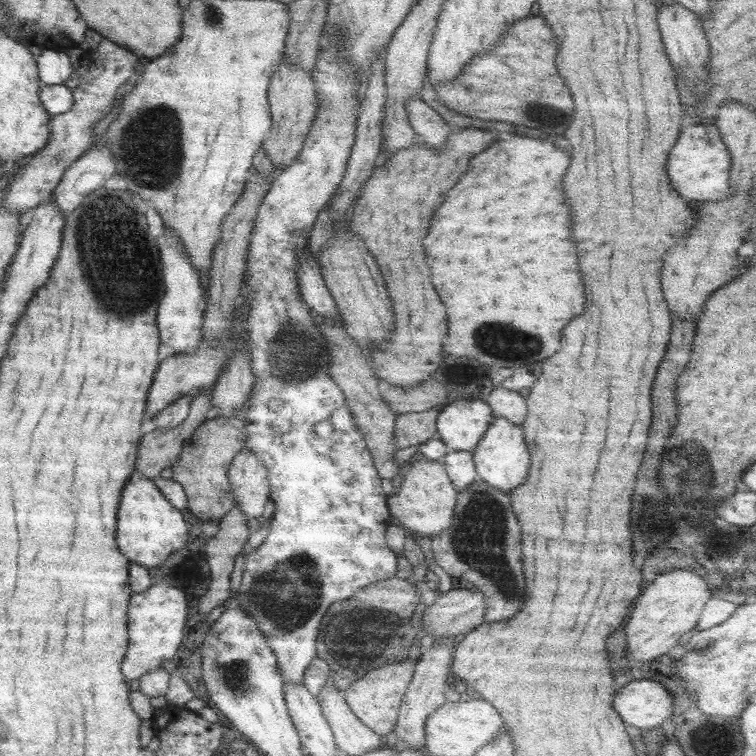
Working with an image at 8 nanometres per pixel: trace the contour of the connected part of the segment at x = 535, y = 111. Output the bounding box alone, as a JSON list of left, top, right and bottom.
[439,16,571,128]

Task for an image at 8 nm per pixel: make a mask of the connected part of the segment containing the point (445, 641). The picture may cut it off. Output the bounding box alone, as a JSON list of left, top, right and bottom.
[395,636,455,748]

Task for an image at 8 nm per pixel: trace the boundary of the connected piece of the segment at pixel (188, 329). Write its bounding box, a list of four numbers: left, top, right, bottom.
[157,232,207,354]

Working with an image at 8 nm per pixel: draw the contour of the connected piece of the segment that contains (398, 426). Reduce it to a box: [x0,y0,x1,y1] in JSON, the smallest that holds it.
[393,408,443,450]

